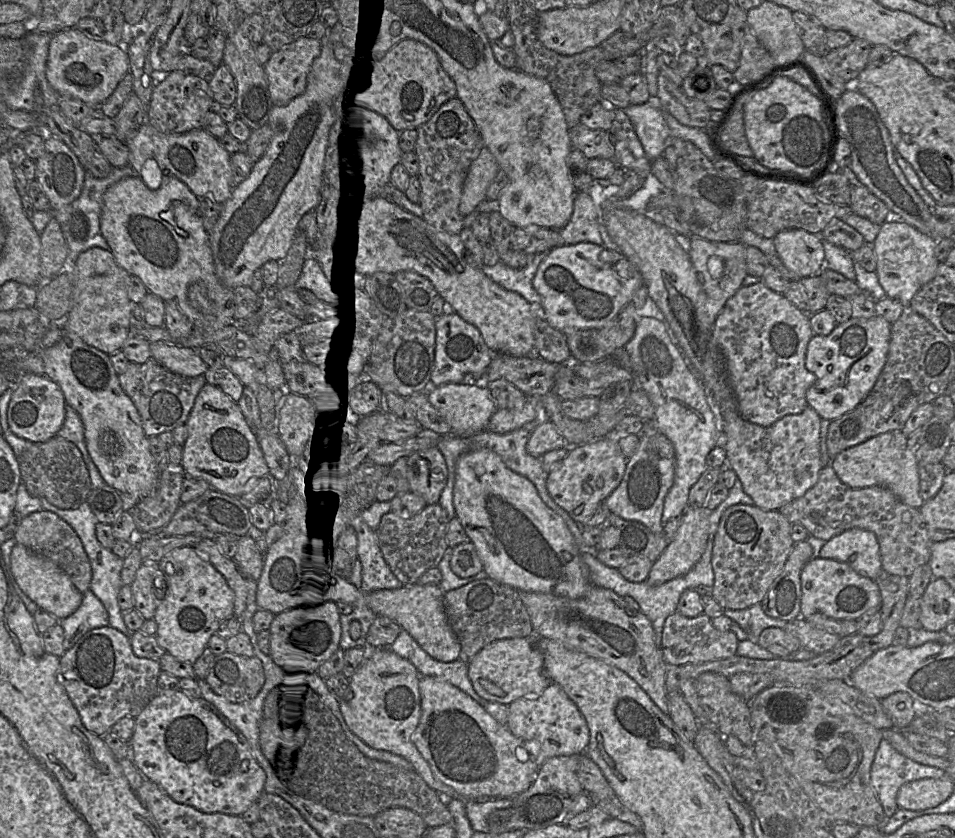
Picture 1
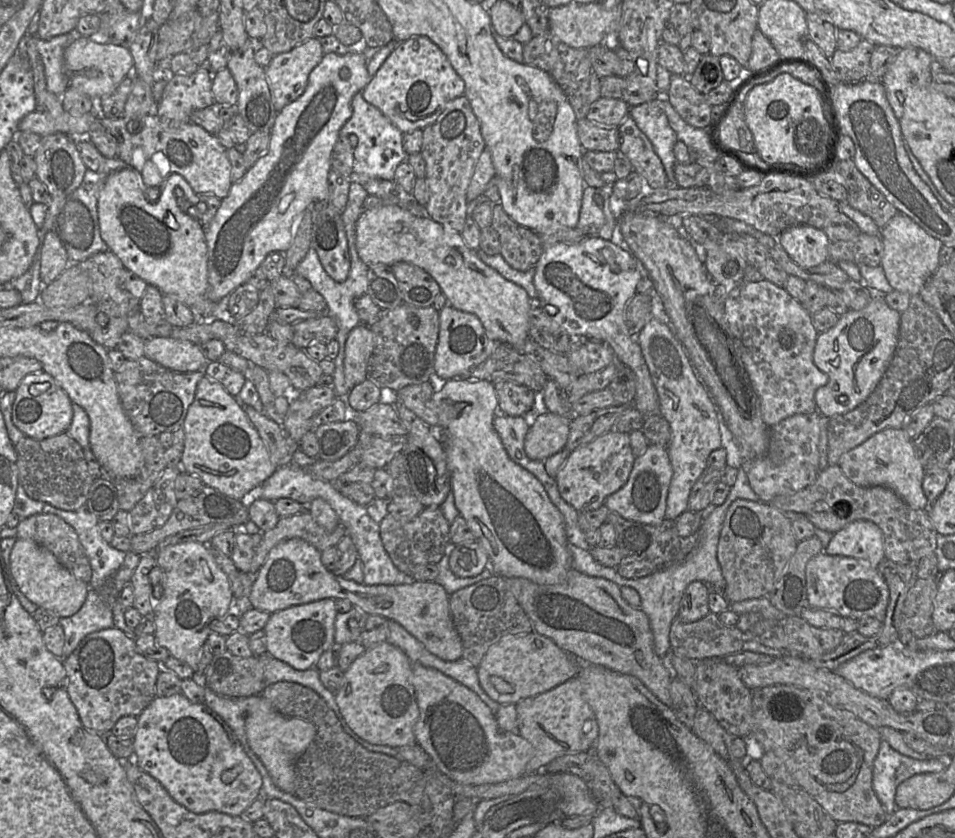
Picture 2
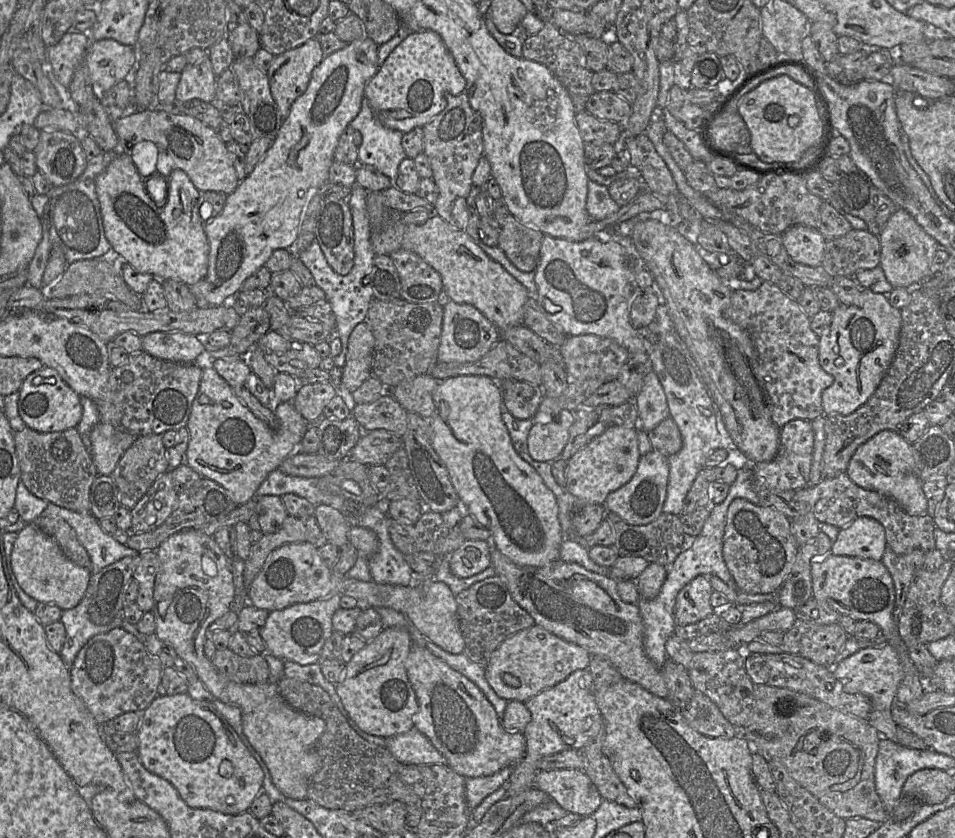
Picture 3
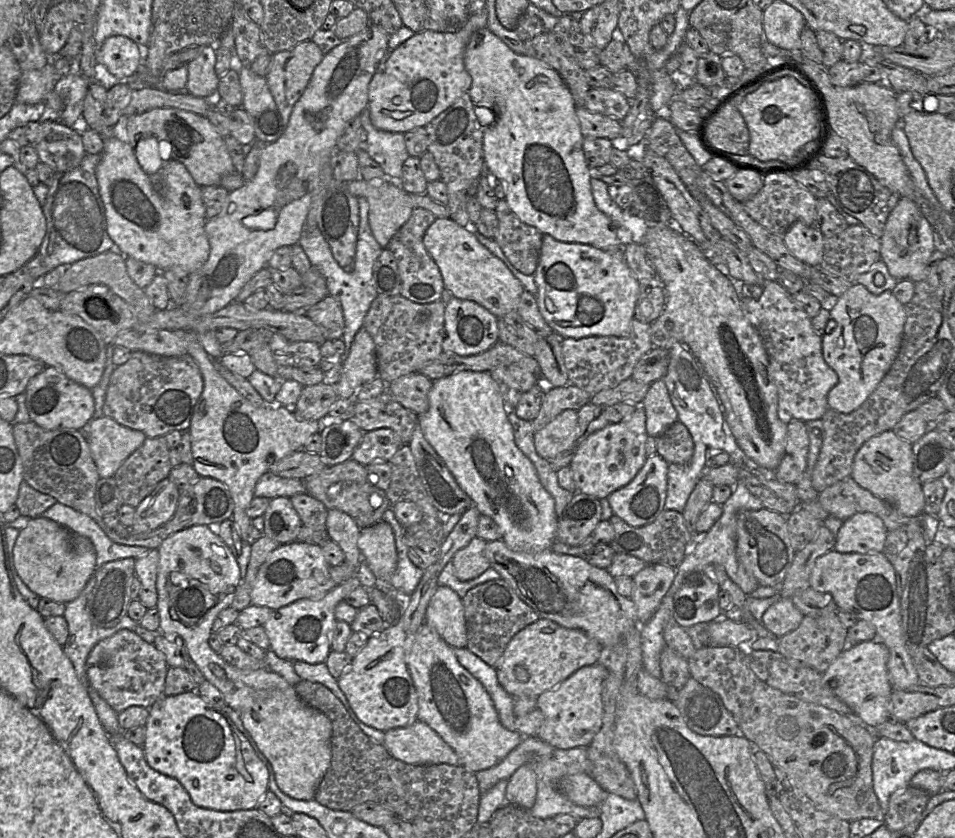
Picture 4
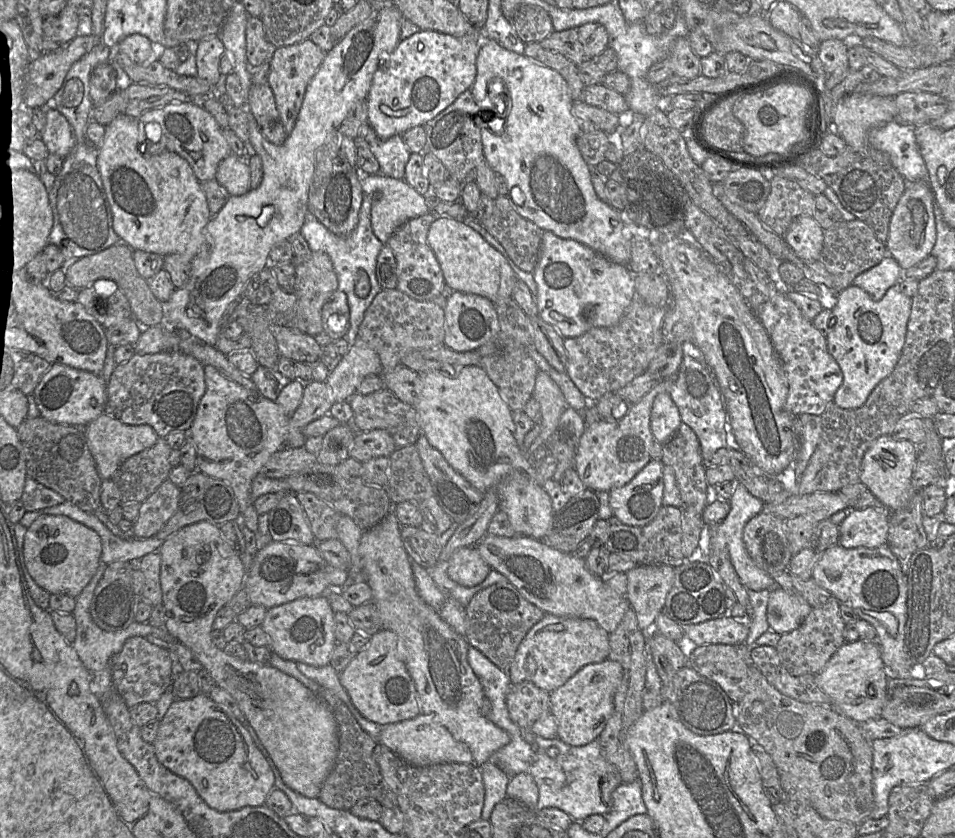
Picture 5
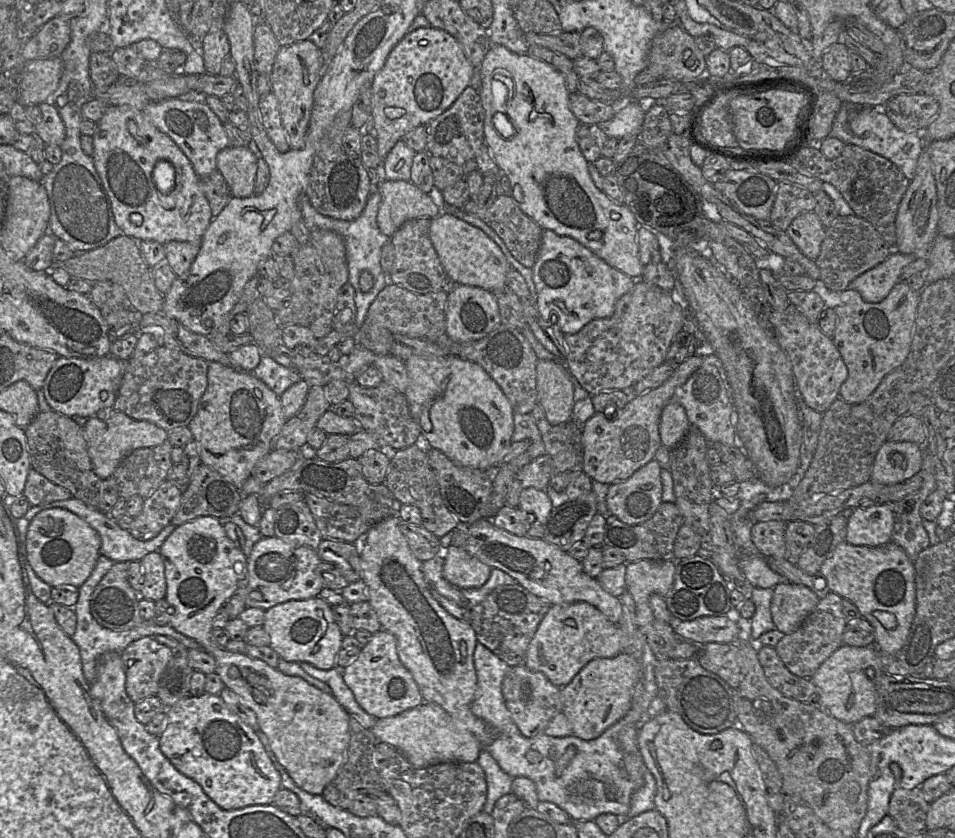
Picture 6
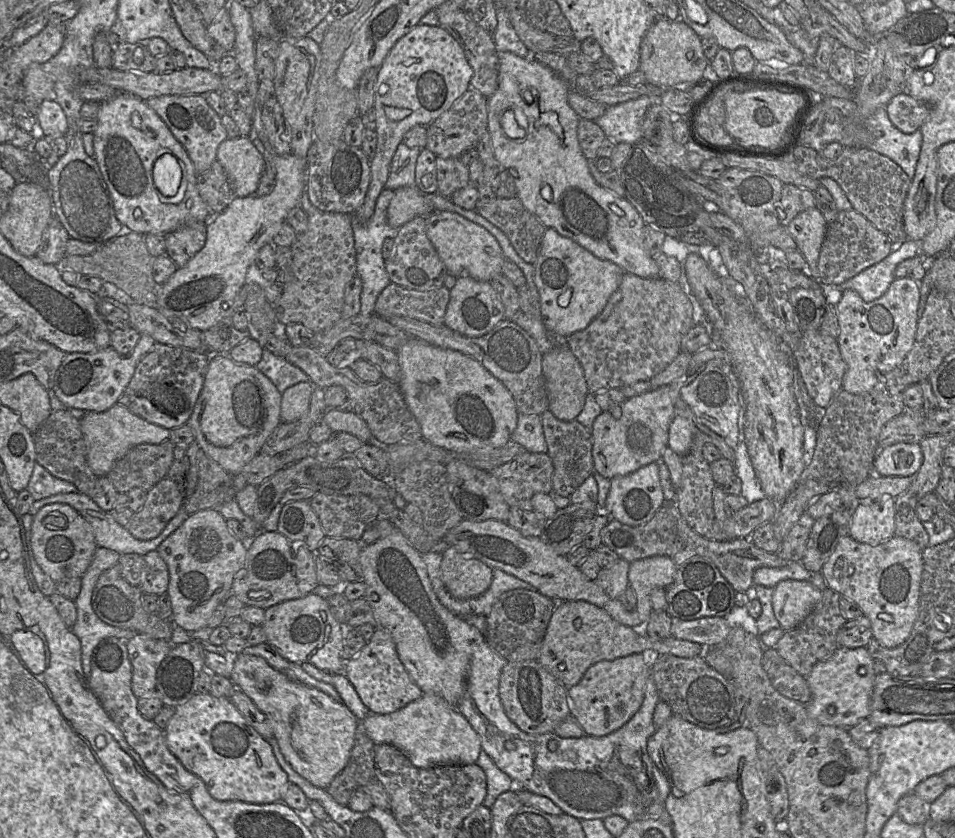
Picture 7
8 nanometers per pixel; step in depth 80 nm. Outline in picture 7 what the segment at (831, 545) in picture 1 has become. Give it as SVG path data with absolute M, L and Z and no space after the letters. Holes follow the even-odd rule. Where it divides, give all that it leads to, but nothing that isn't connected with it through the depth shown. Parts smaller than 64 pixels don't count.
M895 498L860 501L853 511L849 534L857 542L876 546L894 536Z

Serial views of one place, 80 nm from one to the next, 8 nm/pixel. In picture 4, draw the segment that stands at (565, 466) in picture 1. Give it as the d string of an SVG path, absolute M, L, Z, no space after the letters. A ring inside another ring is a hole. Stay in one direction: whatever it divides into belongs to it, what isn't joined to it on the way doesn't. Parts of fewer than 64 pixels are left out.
M640 404L628 418L590 434L579 444L570 462L577 491L601 500L627 485L645 463L647 438L646 415Z

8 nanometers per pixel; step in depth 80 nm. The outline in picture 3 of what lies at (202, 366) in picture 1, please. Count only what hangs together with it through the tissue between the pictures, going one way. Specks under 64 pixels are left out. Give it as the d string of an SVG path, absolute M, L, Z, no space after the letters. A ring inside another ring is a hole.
M153 332L142 337L142 350L150 356L175 363L211 364L202 341L182 332Z

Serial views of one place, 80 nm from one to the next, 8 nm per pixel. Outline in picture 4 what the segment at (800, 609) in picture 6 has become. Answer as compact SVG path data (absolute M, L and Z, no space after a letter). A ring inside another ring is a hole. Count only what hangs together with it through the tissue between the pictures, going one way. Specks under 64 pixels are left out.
M780 597L763 614L761 623L776 638L795 630L804 615L793 604L791 598Z

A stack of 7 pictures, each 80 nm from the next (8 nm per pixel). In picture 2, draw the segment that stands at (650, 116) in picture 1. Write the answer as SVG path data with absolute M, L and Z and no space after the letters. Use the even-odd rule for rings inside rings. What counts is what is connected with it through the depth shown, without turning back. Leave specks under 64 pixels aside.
M657 92L655 99L630 107L628 116L635 121L638 128L648 137L661 159L670 184L667 187L678 187L674 177L676 157L673 152L677 136L662 110L662 100L666 99L662 96L662 93Z

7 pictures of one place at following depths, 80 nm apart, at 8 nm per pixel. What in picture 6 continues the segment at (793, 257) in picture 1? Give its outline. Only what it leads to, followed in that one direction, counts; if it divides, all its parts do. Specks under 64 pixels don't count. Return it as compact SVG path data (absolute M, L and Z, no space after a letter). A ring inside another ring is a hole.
M814 211L798 215L786 229L786 233L798 249L810 260L816 260L825 238L826 228Z

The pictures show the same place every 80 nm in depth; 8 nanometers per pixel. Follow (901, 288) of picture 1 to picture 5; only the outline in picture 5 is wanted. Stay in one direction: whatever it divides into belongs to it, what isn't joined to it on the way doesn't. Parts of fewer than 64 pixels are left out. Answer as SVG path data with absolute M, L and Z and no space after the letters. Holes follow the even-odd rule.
M926 180L907 184L891 216L888 238L885 243L888 254L893 257L901 267L911 268L926 257L936 242L936 224L934 214L935 197Z

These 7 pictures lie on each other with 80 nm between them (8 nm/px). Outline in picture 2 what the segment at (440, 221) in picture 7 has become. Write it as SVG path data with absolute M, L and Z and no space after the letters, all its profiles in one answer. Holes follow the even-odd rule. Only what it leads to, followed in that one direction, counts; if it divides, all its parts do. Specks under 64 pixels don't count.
M382 205L364 210L356 221L355 232L356 250L365 264L393 265L397 262L409 262L423 268L439 284L448 305L476 315L490 339L515 346L522 345L529 336L529 311L534 300L530 299L524 288L505 279L498 271L484 263L477 252L468 248L461 233L447 231L429 216L415 216L406 207L398 205Z

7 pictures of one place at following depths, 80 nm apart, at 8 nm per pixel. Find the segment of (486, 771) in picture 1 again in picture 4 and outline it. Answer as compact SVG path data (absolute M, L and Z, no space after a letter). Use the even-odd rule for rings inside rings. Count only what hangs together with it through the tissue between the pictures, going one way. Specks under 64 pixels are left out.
M424 622L414 635L405 655L413 686L418 695L417 720L427 724L457 754L460 765L477 773L497 765L523 740L518 731L505 728L493 701L470 672L458 662L454 648Z

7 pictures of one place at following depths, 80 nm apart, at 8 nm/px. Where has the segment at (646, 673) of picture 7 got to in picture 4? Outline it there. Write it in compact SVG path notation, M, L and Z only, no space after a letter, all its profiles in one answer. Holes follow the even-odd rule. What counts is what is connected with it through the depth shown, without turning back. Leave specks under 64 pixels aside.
M597 662L578 669L558 686L540 694L537 697L537 709L542 712L544 720L536 737L558 749L588 747L602 725L602 685L607 676L607 669Z

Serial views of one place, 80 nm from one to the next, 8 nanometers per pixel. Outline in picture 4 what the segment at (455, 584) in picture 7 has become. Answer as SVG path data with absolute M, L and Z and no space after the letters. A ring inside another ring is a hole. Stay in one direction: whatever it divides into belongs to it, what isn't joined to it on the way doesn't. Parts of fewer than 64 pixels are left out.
M475 537L465 547L453 555L453 574L461 581L479 577L489 567L490 562L484 554L487 541Z

